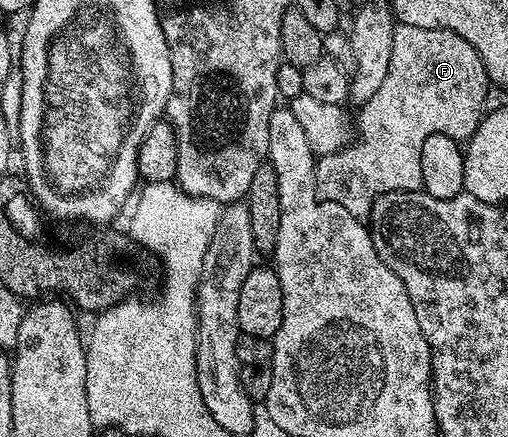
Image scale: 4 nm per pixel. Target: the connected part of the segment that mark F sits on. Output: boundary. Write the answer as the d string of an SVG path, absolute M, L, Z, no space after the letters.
M399 23L395 30L393 49L390 54L390 65L389 69L386 70L385 79L378 86L377 93L370 98L368 103L361 105L359 109L358 130L361 134L360 138L356 142L354 140L352 143L345 145L342 151L336 151L332 155L324 155L317 159L315 174L317 195L321 199L337 202L339 205L346 207L350 214L354 214L360 219L365 219L371 215L372 204L380 195L388 192L419 191L423 187L421 182L421 158L422 145L426 142L426 138L434 133L442 133L446 137L454 138L458 142L467 141L476 132L478 125L483 120L487 109L486 100L489 89L488 71L482 62L481 56L474 50L474 46L466 42L461 35L454 34L453 31L446 30L445 28L410 26L409 24Z

